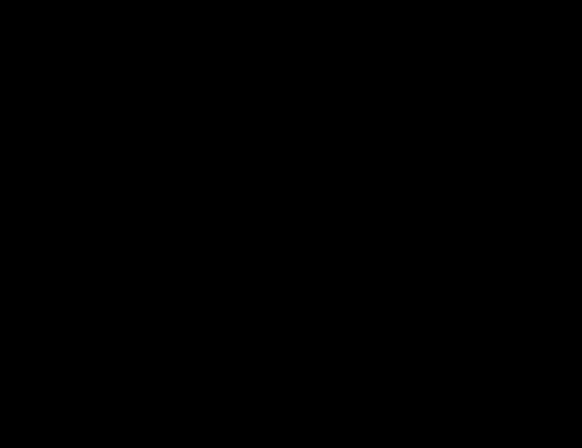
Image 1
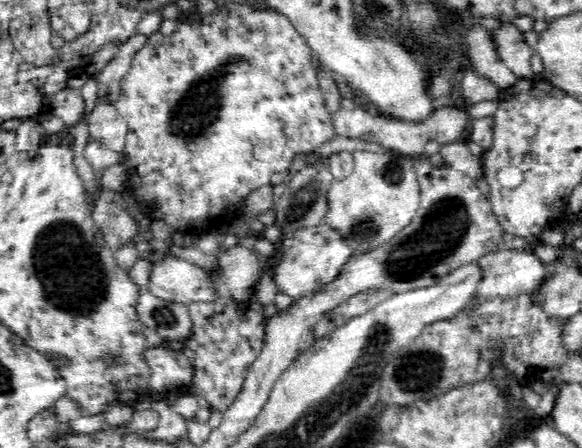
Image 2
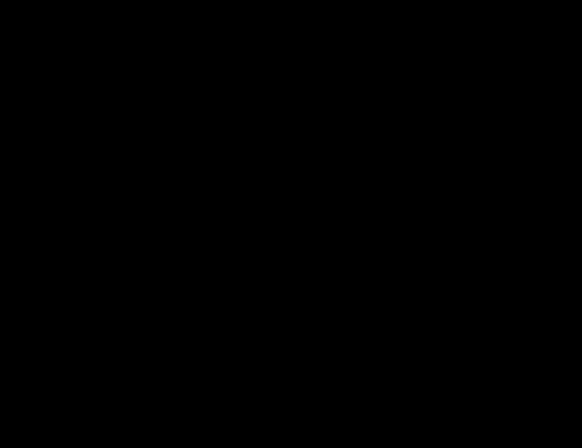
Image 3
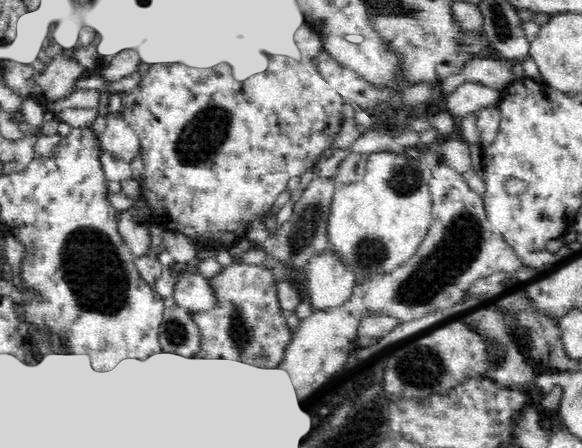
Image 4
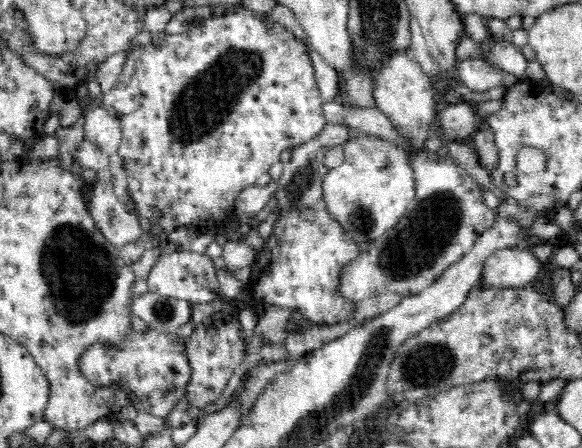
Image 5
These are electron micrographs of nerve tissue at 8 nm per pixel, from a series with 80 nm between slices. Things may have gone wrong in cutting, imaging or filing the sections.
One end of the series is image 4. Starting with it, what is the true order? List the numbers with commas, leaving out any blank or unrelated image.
4, 2, 5

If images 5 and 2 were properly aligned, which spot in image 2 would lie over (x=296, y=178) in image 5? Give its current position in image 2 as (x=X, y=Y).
(x=302, y=182)

